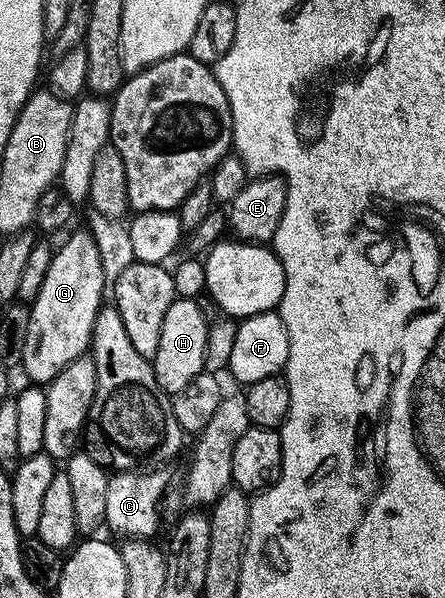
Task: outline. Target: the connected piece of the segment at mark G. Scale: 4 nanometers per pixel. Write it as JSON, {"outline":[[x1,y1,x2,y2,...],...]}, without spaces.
{"outline":[[88,230,71,232,63,237,64,245,53,251,50,270,46,270,46,278,42,281,42,290,38,290,38,298,31,301,29,307,29,325,20,364,25,374,32,379,29,381,36,386,46,386,58,374,62,374,62,370,66,370,66,366,70,366,74,358,83,356,89,351,94,318,100,312,102,301,105,299,102,259,99,258,98,246,95,245,94,238]]}

